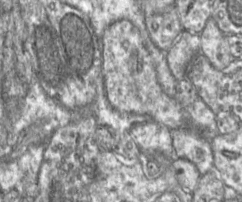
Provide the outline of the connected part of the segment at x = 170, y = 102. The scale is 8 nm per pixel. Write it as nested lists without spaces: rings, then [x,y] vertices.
[[[122,19],[108,26],[101,37],[103,76],[106,97],[111,106],[125,113],[149,115],[170,130],[188,125],[186,110],[175,97],[166,95],[156,76],[152,58],[143,44],[138,28]]]

